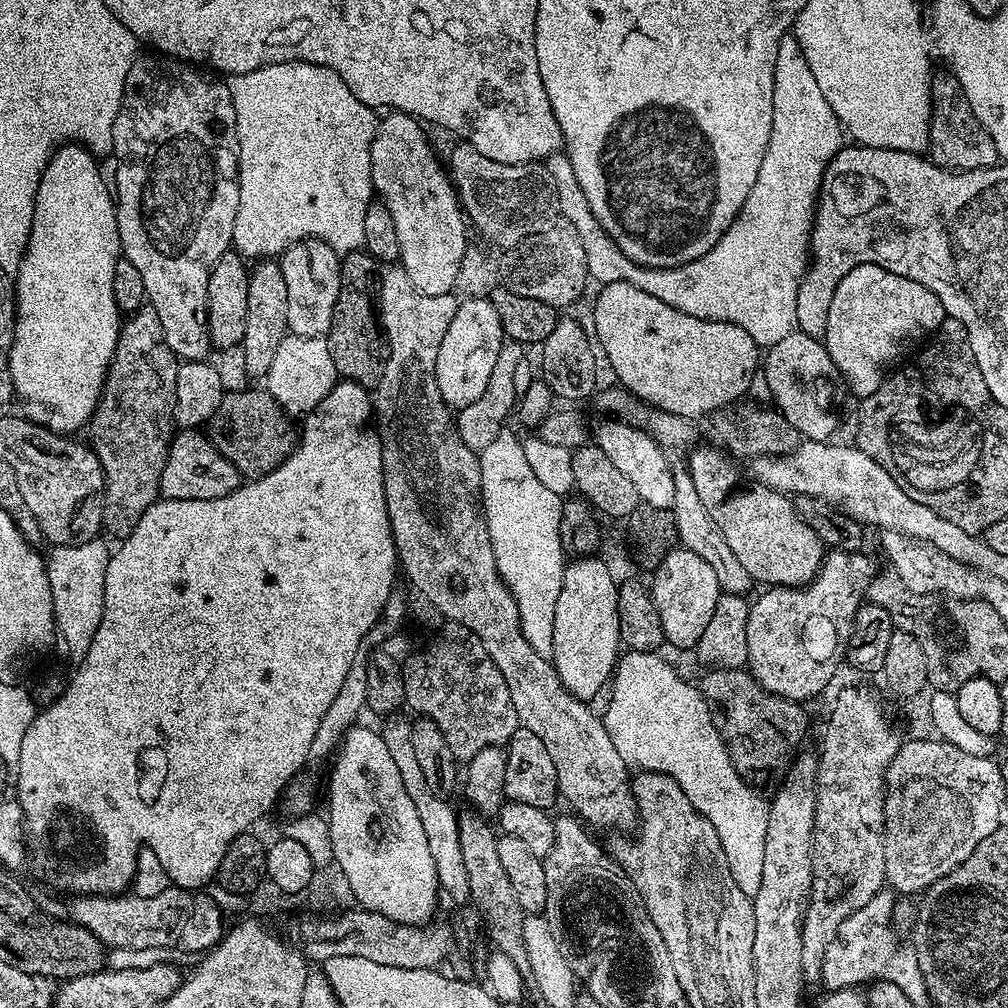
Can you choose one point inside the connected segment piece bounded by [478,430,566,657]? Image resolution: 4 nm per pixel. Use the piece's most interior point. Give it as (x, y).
(522, 516)

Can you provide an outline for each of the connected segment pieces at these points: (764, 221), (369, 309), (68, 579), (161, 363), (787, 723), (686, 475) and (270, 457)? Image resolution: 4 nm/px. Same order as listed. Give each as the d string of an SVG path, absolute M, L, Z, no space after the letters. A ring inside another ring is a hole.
M789 34L780 40L778 58L774 62L774 122L770 126L770 142L762 158L762 166L758 166L758 182L754 182L750 198L746 198L736 221L728 227L728 233L709 252L702 254L702 258L677 268L643 268L641 264L634 263L626 258L626 254L622 254L614 238L602 230L598 218L594 218L594 210L590 210L590 202L586 202L586 194L582 194L578 178L574 178L574 166L570 166L567 155L549 156L546 171L556 187L558 212L560 208L564 215L563 223L574 229L578 238L582 238L588 274L593 281L597 280L597 285L630 282L630 286L638 286L638 290L654 294L654 298L666 302L666 306L682 310L682 314L742 326L742 330L754 338L757 348L767 350L782 342L786 334L797 331L798 290L810 263L812 226L816 218L816 199L820 197L820 183L828 163L838 155L845 140L846 132L840 119L834 110L830 110L830 102L826 102L826 94L822 94L822 89L818 87L818 81L806 63L795 35Z
M368 251L349 252L340 261L340 293L334 306L334 318L326 337L337 377L353 380L371 389L382 378L388 361L388 342L382 331L378 304L368 283L377 275L378 262Z
M97 538L74 546L55 545L52 553L47 553L46 567L50 578L50 594L54 602L56 635L59 643L66 648L71 663L77 664L90 650L94 634L98 631L98 622L102 622L104 613L104 595L106 594L106 566L110 548Z
M151 306L138 309L121 323L120 337L108 367L108 376L104 379L104 390L100 393L96 409L92 411L92 419L86 425L87 443L104 470L102 528L115 538L129 536L134 526L138 526L138 518L142 518L142 514L146 514L148 507L155 504L160 496L162 466L166 466L166 454L174 435L176 383L180 365L181 361L166 344L162 322L158 322L158 314Z
M709 667L700 676L698 687L708 707L708 719L714 722L714 726L720 732L740 777L753 786L761 786L760 784L774 779L775 776L776 779L783 777L788 770L788 765L794 759L794 753L801 747L799 744L803 742L804 735L808 732L808 716L804 713L805 705L770 694L760 687L759 682L752 677L752 673L744 668Z
M673 459L670 467L674 478L674 502L670 511L674 518L674 526L678 530L679 547L694 550L694 554L698 554L698 558L702 558L713 568L720 583L721 593L747 597L748 591L754 587L753 578L750 574L746 574L742 562L738 562L734 550L730 550L726 538L722 538L722 530L718 530L718 526L714 526L714 518L710 518L706 506L702 506L702 498L698 498L698 490L694 490L694 478L688 469L687 459Z
M267 390L229 391L208 419L206 435L226 459L234 462L241 477L255 478L273 472L296 447L298 432L295 427L292 429L291 423L283 406Z

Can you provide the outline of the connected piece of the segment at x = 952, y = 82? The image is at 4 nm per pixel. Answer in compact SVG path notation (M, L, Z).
M936 74L932 77L932 117L930 118L928 142L931 159L941 168L950 168L953 172L995 168L1000 160L990 134L972 113L962 86L951 74L945 74L945 76Z

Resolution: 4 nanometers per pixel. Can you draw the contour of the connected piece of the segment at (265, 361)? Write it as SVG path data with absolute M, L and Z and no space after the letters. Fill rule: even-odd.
M272 258L259 261L257 268L253 267L248 273L248 293L246 294L246 330L242 341L244 348L244 368L252 376L267 377L274 354L278 351L279 343L289 334L288 319L286 318L286 278L282 278L279 263Z

